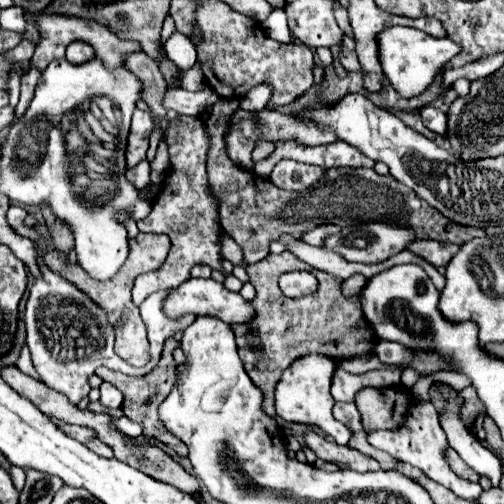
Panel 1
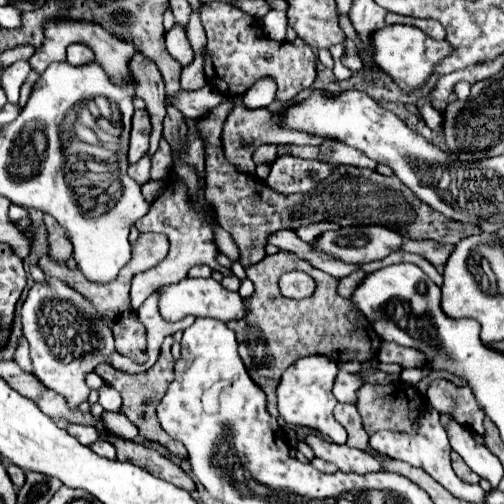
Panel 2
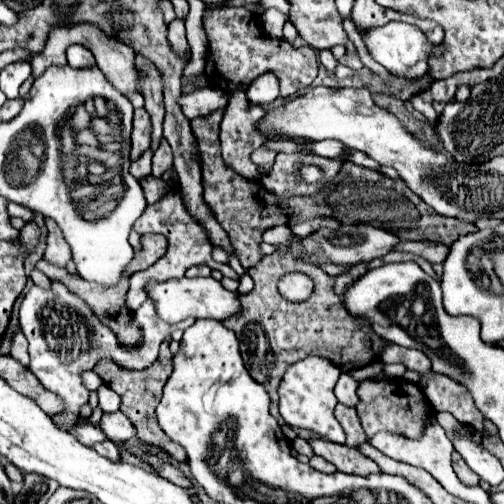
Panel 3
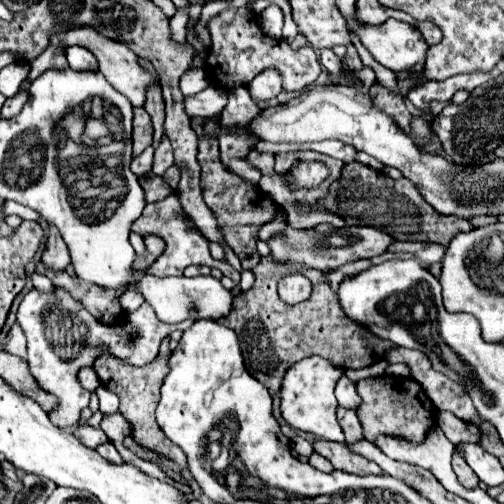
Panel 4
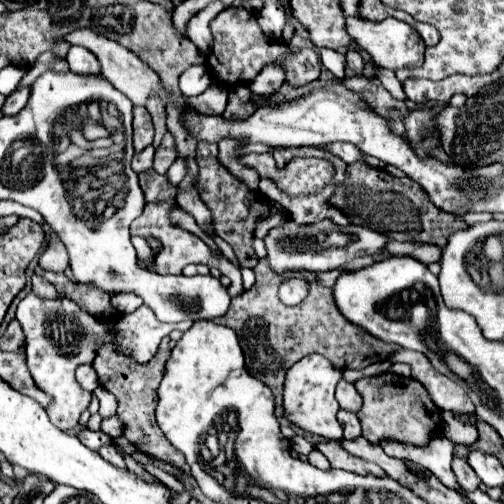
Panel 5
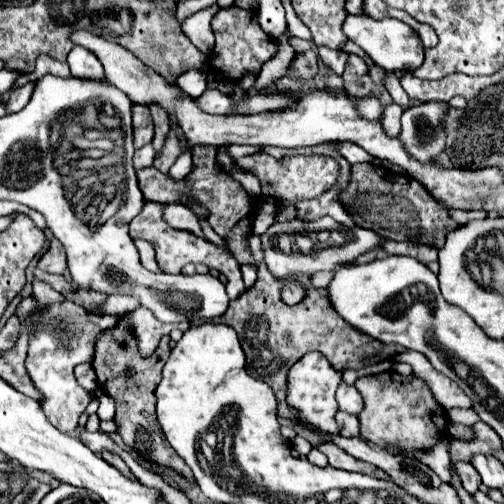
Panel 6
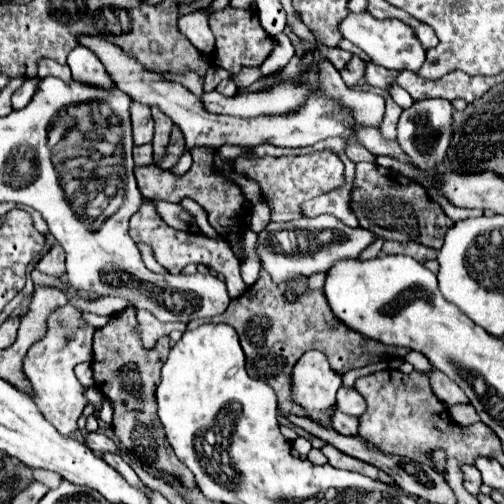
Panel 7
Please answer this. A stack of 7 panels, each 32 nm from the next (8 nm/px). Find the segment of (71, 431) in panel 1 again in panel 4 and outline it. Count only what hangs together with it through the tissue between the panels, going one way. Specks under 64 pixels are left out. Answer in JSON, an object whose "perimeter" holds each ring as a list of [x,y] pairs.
{"perimeter":[[[86,424],[86,426],[80,426],[80,428],[74,432],[74,436],[76,436],[84,446],[88,446],[88,448],[92,448],[92,450],[96,450],[100,444],[110,442],[108,436],[106,436],[100,428],[90,428],[88,424]]]}

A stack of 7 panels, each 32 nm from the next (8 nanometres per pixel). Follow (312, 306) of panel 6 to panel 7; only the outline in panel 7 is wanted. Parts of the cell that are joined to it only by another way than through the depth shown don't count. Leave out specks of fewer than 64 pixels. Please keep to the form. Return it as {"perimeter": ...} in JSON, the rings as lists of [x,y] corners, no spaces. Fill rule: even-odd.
{"perimeter":[[[262,270],[260,278],[254,286],[250,286],[242,296],[234,298],[230,306],[226,308],[224,314],[216,316],[214,322],[224,322],[230,324],[238,336],[240,336],[240,346],[246,354],[246,370],[252,378],[264,380],[278,396],[278,408],[284,414],[296,414],[296,416],[306,416],[306,410],[300,408],[292,400],[292,368],[300,360],[300,356],[306,350],[320,350],[326,354],[330,368],[336,374],[344,374],[352,368],[362,368],[380,360],[386,360],[388,356],[406,356],[410,350],[408,348],[394,348],[394,346],[384,346],[374,340],[364,338],[362,334],[346,328],[328,308],[328,302],[322,294],[322,290],[306,290],[302,286],[296,288],[284,288],[276,286],[270,276]],[[286,290],[296,290],[300,292],[296,300],[288,300],[284,296]]]}

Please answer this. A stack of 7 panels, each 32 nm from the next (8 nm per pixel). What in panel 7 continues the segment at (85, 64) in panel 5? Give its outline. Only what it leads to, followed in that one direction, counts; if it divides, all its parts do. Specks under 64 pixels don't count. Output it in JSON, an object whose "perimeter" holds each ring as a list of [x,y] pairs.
{"perimeter":[[[76,46],[70,52],[68,66],[70,66],[72,78],[76,82],[96,84],[96,88],[116,88],[116,84],[112,84],[112,78],[108,76],[108,72],[106,72],[104,64],[98,60],[98,56],[84,46]]]}

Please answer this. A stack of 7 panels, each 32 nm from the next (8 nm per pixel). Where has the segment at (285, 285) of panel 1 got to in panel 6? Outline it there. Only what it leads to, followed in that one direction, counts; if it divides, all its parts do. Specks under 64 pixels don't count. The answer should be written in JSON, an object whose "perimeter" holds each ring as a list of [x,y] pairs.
{"perimeter":[[[286,284],[284,288],[282,288],[282,300],[286,302],[286,304],[296,304],[296,302],[300,302],[304,298],[304,290],[302,290],[302,286],[300,284]]]}

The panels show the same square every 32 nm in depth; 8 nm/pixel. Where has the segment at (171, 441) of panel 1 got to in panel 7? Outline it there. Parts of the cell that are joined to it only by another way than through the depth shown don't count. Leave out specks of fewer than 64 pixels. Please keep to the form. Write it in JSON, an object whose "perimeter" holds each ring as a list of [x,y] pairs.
{"perimeter":[[[124,308],[118,314],[112,314],[106,326],[96,330],[94,336],[94,358],[92,358],[92,372],[96,388],[102,396],[112,402],[114,420],[112,428],[118,436],[122,448],[134,456],[140,464],[154,472],[166,472],[180,480],[180,484],[188,490],[196,488],[192,472],[176,458],[164,428],[158,420],[158,404],[156,404],[156,388],[160,384],[160,368],[168,358],[170,338],[164,336],[156,342],[154,348],[144,348],[140,340],[140,330],[136,324],[136,310]]]}

